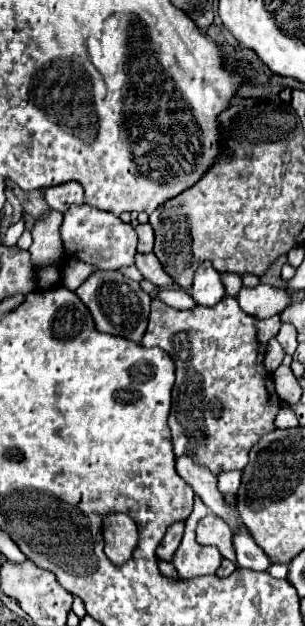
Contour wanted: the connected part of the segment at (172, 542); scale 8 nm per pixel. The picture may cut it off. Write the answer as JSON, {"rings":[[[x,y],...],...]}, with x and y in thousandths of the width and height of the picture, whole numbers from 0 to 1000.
{"rings":[[[561,840],[561,843],[548,847],[534,866],[528,866],[521,875],[515,875],[515,888],[521,888],[521,895],[561,898],[574,879],[580,879],[580,872],[587,872],[587,866],[593,866],[593,859],[600,859],[600,850],[574,850],[574,840]]]}

